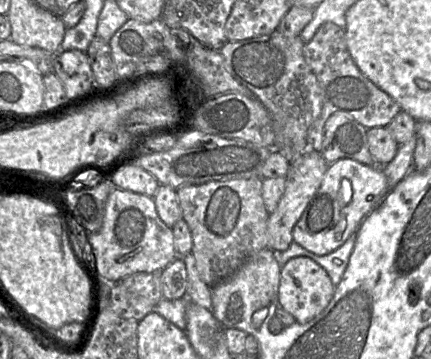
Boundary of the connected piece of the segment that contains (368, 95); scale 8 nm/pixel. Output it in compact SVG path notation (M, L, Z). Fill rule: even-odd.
M332 22L322 24L310 42L304 44L304 59L315 75L322 94L322 110L307 132L310 151L322 150L325 123L332 114L349 115L366 129L386 127L402 110L387 93L365 77L352 59L346 44L345 29Z

